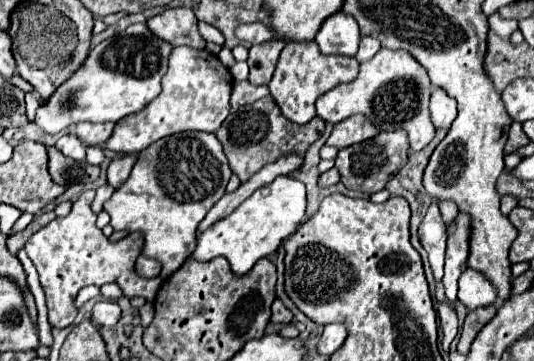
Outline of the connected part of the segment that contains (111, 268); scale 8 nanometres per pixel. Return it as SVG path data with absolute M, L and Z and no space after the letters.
M95 190L83 192L77 202L73 204L71 212L65 218L55 218L47 224L47 228L41 228L35 232L27 244L27 256L35 264L41 280L41 288L47 296L47 308L49 308L49 324L55 328L65 328L73 324L73 318L77 316L75 298L81 288L95 284L103 286L109 282L115 282L127 298L143 296L147 302L155 300L155 294L161 286L161 278L141 278L135 272L135 262L143 250L143 236L139 232L129 234L121 242L109 242L103 232L95 226L95 212L91 210Z

